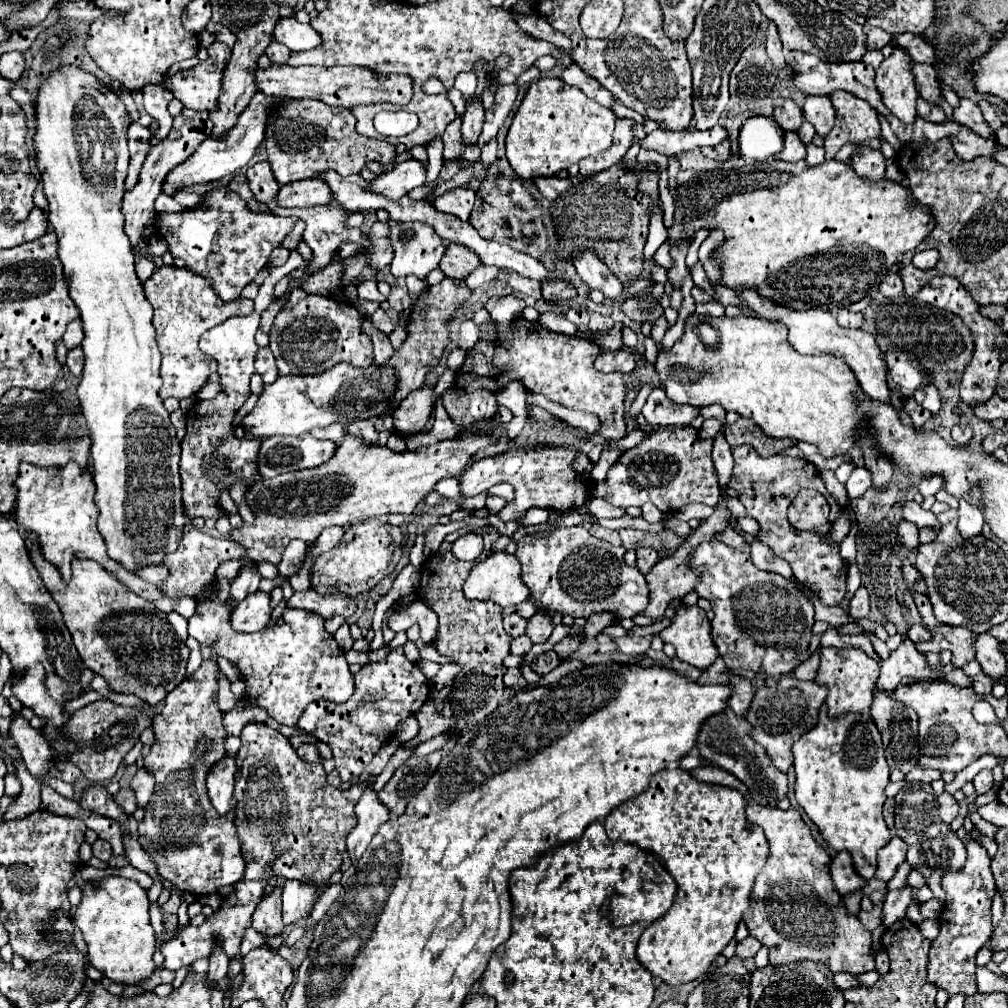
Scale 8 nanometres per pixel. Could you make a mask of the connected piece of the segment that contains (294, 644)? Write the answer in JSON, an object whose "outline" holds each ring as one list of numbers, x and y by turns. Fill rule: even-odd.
{"outline":[[198,604,196,614,188,620,188,634,240,668,248,686,248,702,262,706,270,718,284,726,296,726,310,702,320,698,344,702,352,696,354,676,348,670,348,662,344,660,338,642,326,632,322,616,286,608,282,624,246,634,230,628,230,612,230,604]]}

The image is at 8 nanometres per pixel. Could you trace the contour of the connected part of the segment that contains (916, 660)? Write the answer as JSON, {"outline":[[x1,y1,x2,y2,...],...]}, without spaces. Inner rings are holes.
{"outline":[[908,638,902,640,902,644,890,652,890,656,882,662,880,676,878,676,878,688,884,690,894,690,902,678,912,676,914,680,932,680,932,678,944,678,944,676,934,676,926,668,926,658,920,654]]}

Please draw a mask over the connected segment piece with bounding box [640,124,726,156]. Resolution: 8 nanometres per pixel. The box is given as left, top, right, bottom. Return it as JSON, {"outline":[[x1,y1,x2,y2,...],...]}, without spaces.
{"outline":[[716,124,714,128,710,128,706,132,654,130,640,144,644,148,652,148,652,150,658,150,666,156,672,156,672,154,680,154,684,150,692,150,692,148,700,148,700,146,714,146,714,144,722,142,724,138,726,138,726,130]]}

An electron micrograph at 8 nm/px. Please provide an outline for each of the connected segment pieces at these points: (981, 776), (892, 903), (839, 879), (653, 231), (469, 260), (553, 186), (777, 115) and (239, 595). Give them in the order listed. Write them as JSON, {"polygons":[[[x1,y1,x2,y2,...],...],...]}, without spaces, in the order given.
{"polygons":[[[982,770,974,776,972,780,974,788,976,788,976,794,986,794,990,788,992,788,992,772,990,770]],[[910,888,902,890,900,896,886,896,884,906,882,906,882,924,884,924,884,928,890,928,898,920,904,918,904,912,906,912,910,900,912,900]],[[838,852,836,858,832,860,832,880,842,896,846,896,850,892,858,892,866,884,866,880,862,880,862,876,858,876,854,872,848,852]],[[654,206,649,224,649,232,644,247,644,258,652,261,656,250,667,238,667,230,663,224,663,210,660,206]],[[450,244,440,260,440,270,452,280,464,280,478,266,478,256,474,256,470,248,462,248,460,244]],[[538,176,538,178,534,178,532,180,534,184,536,184,536,188,540,190,540,194,544,196,544,198,548,198,548,200,554,200,554,198,558,198,558,194,562,194,574,180,562,180,562,178,558,178,558,176]],[[782,98,776,104,772,116,780,124,780,128,784,128,784,130,798,130,800,124,804,122,802,108,794,100,790,100,790,98]],[[246,562,240,572,238,572,238,578,232,582,232,588,230,588,230,596,228,600,236,606,240,604,248,594,256,592,258,590,258,584,260,584,262,576,258,574,254,562]]]}

